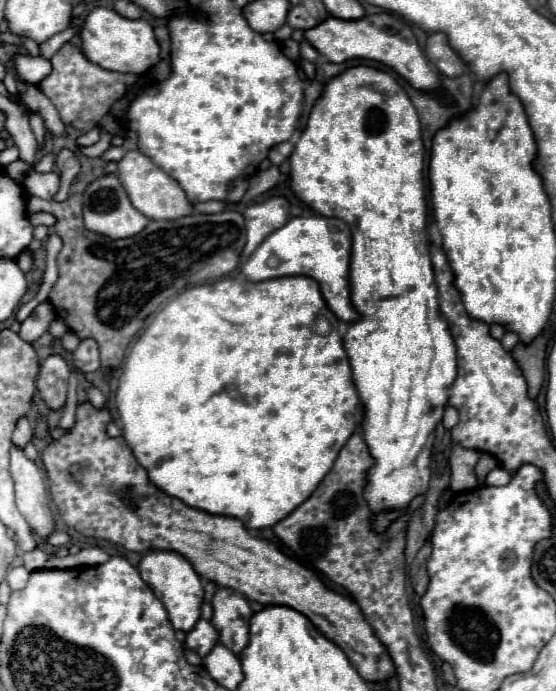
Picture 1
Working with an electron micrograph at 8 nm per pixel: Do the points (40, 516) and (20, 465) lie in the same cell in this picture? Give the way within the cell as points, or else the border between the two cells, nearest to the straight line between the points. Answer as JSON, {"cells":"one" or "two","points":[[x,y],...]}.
{"cells":"one","points":[[31,489]]}

